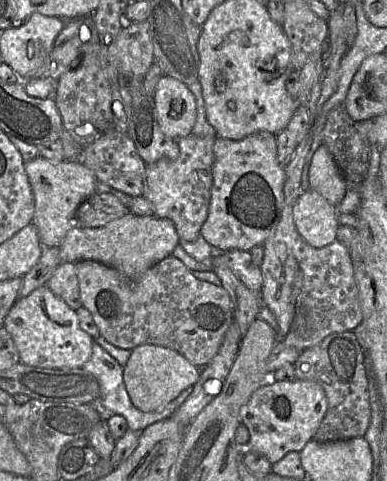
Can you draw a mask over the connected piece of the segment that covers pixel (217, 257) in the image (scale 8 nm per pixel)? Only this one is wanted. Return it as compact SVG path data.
M248 251L217 252L212 256L210 265L212 267L227 266L247 288L261 293L263 285L261 269L254 265Z

